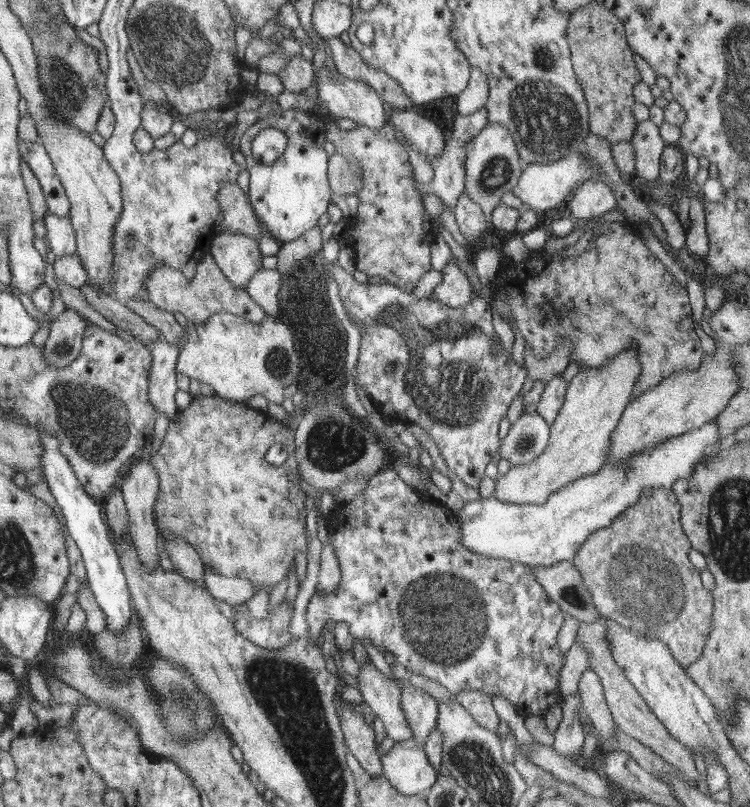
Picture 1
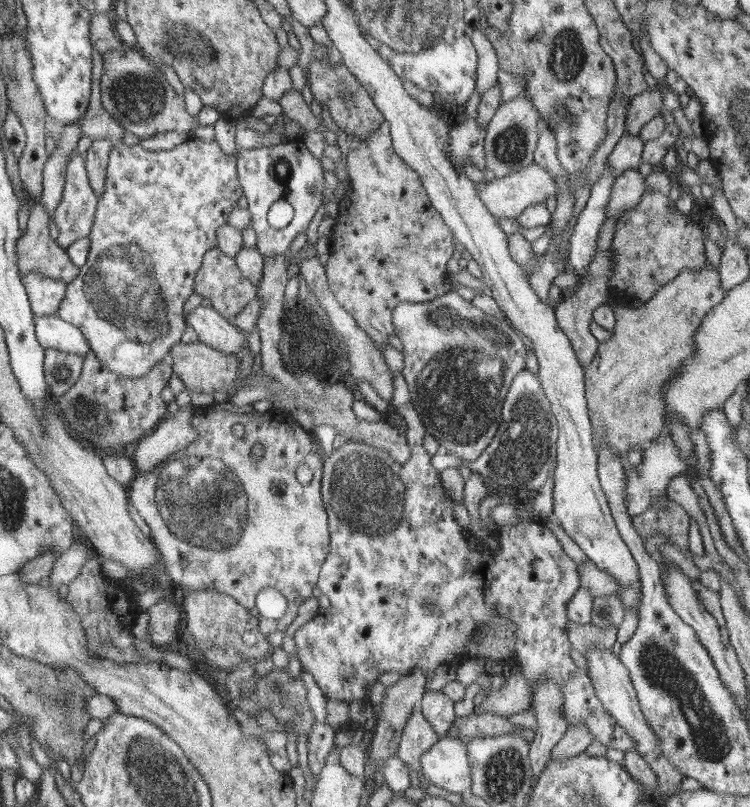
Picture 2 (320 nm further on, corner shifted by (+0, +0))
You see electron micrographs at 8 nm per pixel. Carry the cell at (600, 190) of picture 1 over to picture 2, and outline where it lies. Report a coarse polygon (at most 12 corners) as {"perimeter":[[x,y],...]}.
{"perimeter":[[638,169],[625,170],[613,184],[607,219],[641,202],[645,178]]}

